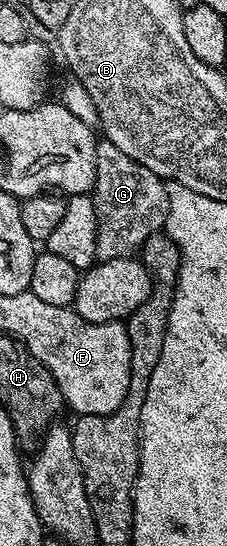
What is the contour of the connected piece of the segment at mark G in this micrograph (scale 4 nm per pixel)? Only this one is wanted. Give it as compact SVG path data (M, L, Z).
M102 137L96 145L96 177L92 192L96 209L96 253L98 259L128 259L137 256L148 237L159 234L170 212L166 183L152 169L132 161Z

